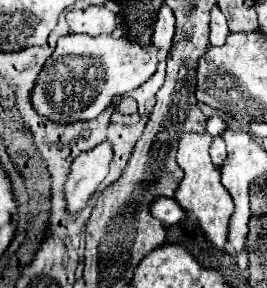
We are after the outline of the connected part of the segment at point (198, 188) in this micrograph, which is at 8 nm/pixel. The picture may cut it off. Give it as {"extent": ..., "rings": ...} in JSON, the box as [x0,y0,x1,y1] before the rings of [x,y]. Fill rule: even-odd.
{"extent":[174,132,234,248],"rings":[[[188,132],[182,136],[176,160],[180,164],[180,168],[186,172],[186,176],[180,182],[174,198],[176,198],[176,202],[180,202],[180,206],[184,210],[192,212],[198,218],[200,228],[204,230],[206,238],[214,246],[222,248],[226,244],[226,238],[228,238],[228,220],[232,218],[234,202],[232,202],[232,196],[228,194],[228,190],[220,184],[220,170],[210,160],[210,154],[208,154],[210,144],[212,144],[212,136],[208,132],[206,134]]]}

